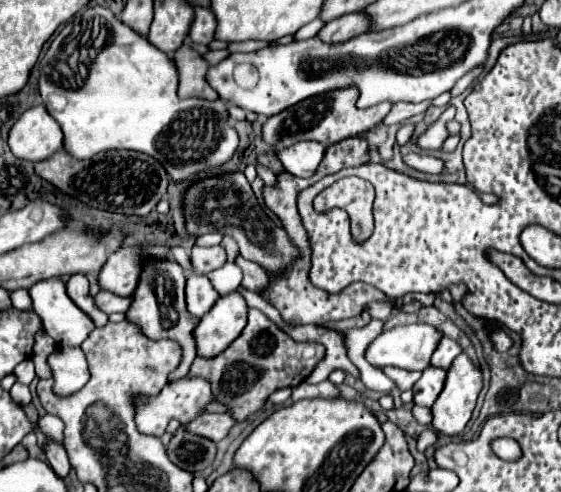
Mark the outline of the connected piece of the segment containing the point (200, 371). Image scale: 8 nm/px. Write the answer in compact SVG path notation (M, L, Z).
M250 307L246 329L230 343L226 353L220 353L210 361L196 357L186 377L206 377L214 389L214 401L226 405L230 417L234 417L236 423L242 423L258 413L276 389L300 385L322 359L324 345L294 341L262 311Z

